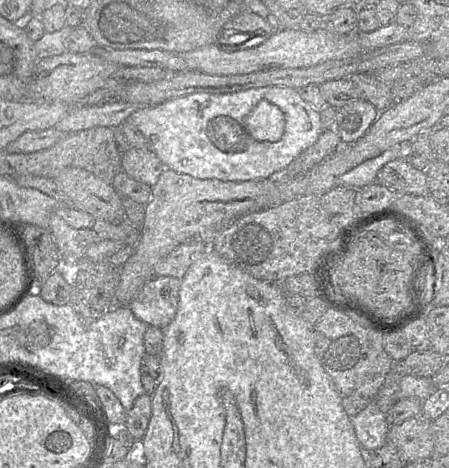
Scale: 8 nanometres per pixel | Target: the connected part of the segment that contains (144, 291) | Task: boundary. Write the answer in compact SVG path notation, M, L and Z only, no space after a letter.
M155 276L145 283L129 308L148 326L164 329L176 315L180 286L180 278Z

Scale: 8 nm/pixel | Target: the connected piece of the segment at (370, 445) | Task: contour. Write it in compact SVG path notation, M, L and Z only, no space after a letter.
M375 401L370 402L360 413L351 417L351 422L360 446L373 451L387 443L390 424Z

